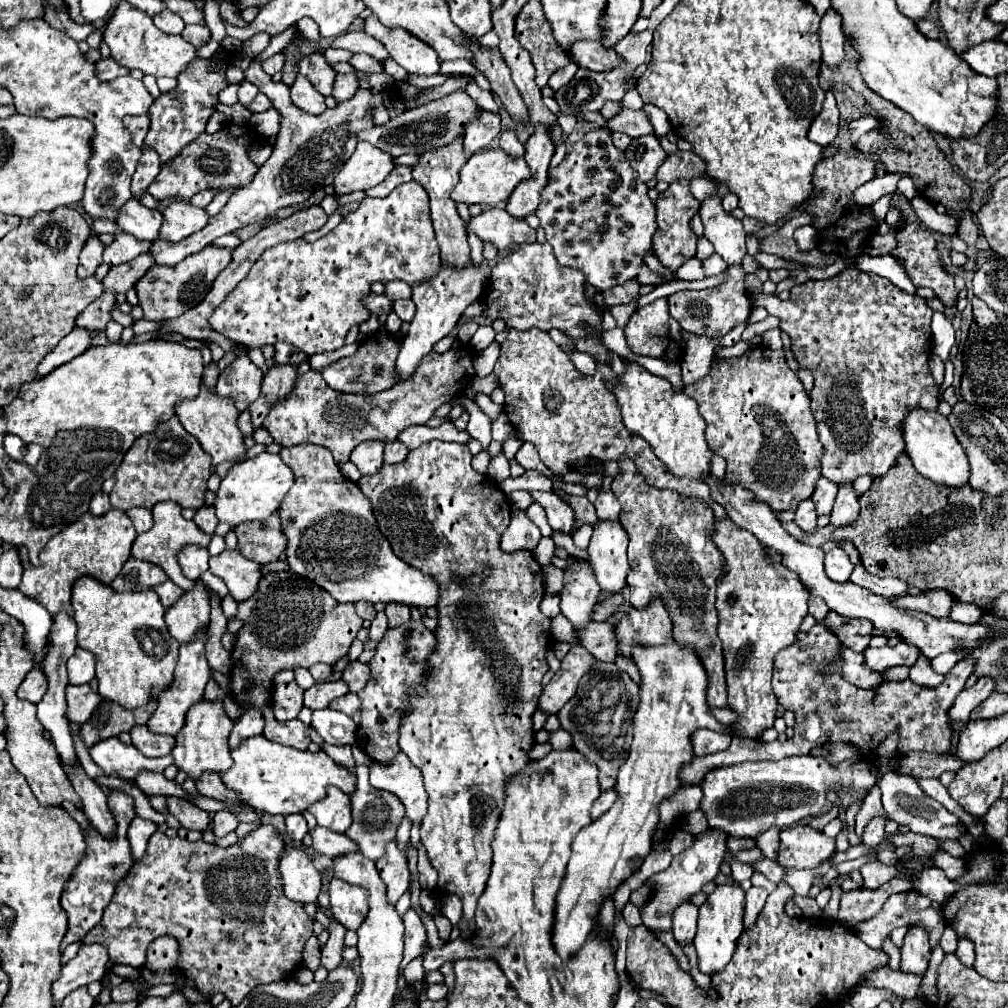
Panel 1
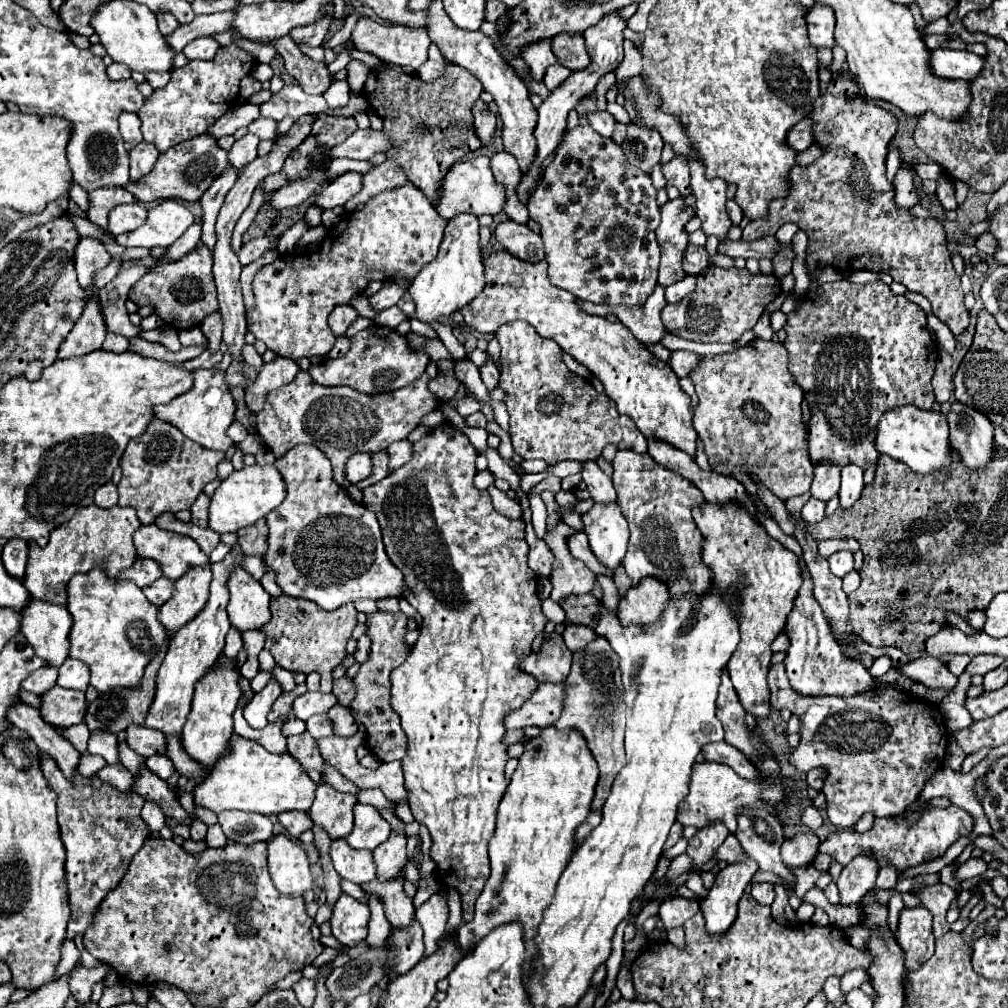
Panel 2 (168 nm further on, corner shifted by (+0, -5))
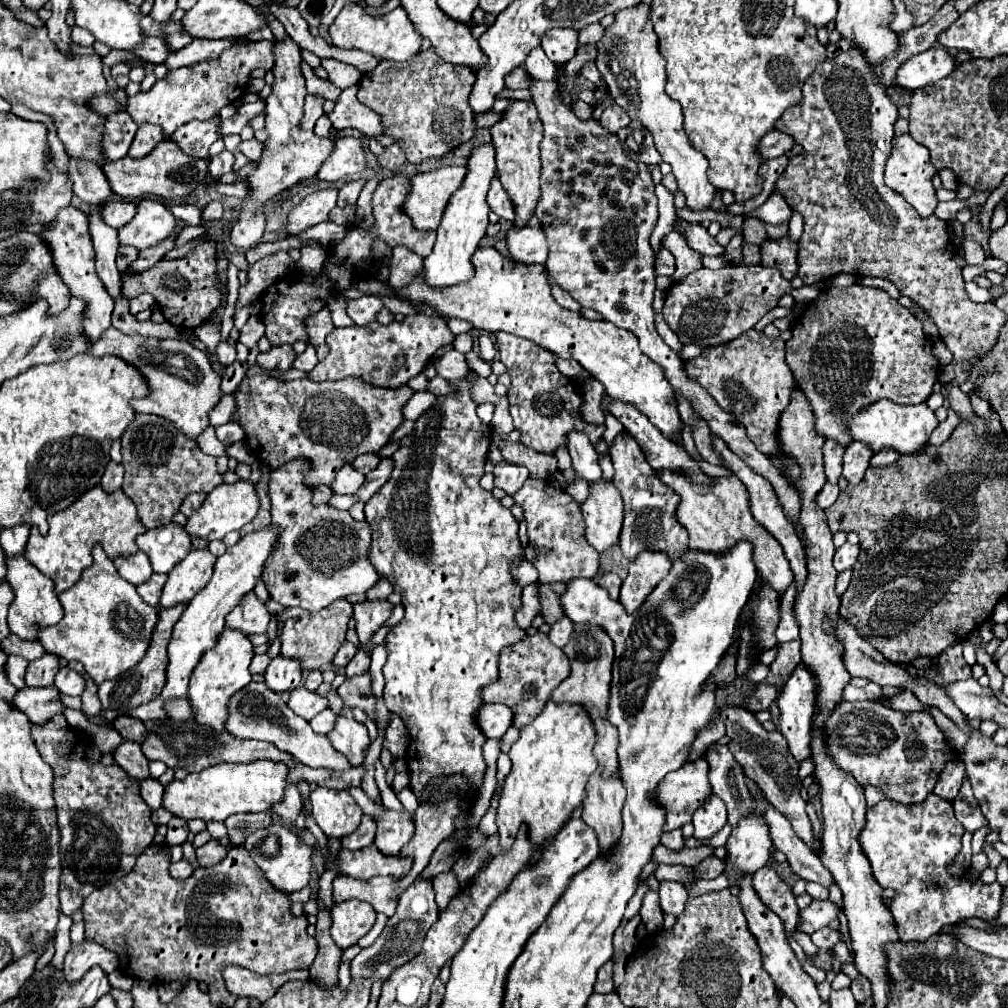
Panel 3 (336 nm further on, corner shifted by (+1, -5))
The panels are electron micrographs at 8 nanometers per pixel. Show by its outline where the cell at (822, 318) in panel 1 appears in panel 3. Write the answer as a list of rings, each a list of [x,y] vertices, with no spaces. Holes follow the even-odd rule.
[[[861,283],[851,287],[825,287],[817,299],[807,303],[807,309],[791,327],[791,339],[785,343],[785,355],[795,383],[805,393],[815,415],[815,431],[825,439],[839,441],[843,447],[853,443],[853,437],[845,427],[853,415],[885,397],[895,397],[895,403],[899,405],[925,403],[933,393],[941,367],[933,355],[933,343],[923,333],[921,321],[909,309],[899,305],[897,299],[891,299],[883,289],[865,287]]]

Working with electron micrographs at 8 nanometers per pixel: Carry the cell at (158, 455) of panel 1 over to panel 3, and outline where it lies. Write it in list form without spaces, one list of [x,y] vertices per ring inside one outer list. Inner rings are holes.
[[[135,415],[121,437],[121,445],[125,467],[123,493],[133,499],[139,519],[147,529],[171,523],[189,493],[211,493],[215,485],[223,483],[215,467],[215,457],[205,455],[195,441],[183,437],[183,433],[179,433],[171,421],[163,421],[163,417]]]

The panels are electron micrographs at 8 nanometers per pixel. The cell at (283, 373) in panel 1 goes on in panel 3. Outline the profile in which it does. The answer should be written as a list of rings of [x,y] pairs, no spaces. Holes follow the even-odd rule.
[[[271,347],[267,353],[257,355],[257,363],[265,371],[269,371],[269,369],[289,371],[289,369],[293,369],[291,367],[293,359],[295,359],[295,353],[291,347]]]

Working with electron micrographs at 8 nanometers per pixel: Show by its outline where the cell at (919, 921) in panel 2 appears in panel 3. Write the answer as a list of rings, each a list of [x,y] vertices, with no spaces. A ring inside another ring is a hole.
[[[931,793],[923,803],[917,805],[901,805],[897,801],[883,799],[873,809],[867,811],[867,823],[859,833],[859,843],[873,867],[873,875],[877,883],[883,889],[893,889],[897,893],[889,909],[895,917],[897,933],[903,943],[925,943],[931,935],[939,933],[943,925],[951,925],[959,919],[981,917],[985,921],[991,921],[997,917],[1001,907],[1001,893],[1003,893],[1003,887],[997,881],[985,885],[983,881],[969,881],[965,877],[953,877],[947,873],[947,865],[961,849],[963,833],[965,829],[957,821],[953,813],[953,805],[935,793]]]

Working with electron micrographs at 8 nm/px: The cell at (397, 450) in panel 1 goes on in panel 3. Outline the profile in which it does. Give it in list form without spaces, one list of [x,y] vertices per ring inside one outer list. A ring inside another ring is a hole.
[[[359,455],[355,461],[355,469],[359,469],[361,473],[369,473],[379,465],[379,455]]]

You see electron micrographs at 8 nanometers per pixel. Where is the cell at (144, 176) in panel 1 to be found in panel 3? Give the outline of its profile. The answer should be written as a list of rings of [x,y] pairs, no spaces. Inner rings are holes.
[[[141,125],[129,149],[129,157],[133,159],[147,157],[147,153],[151,153],[151,149],[155,149],[155,145],[161,141],[163,141],[163,131],[157,125]]]

